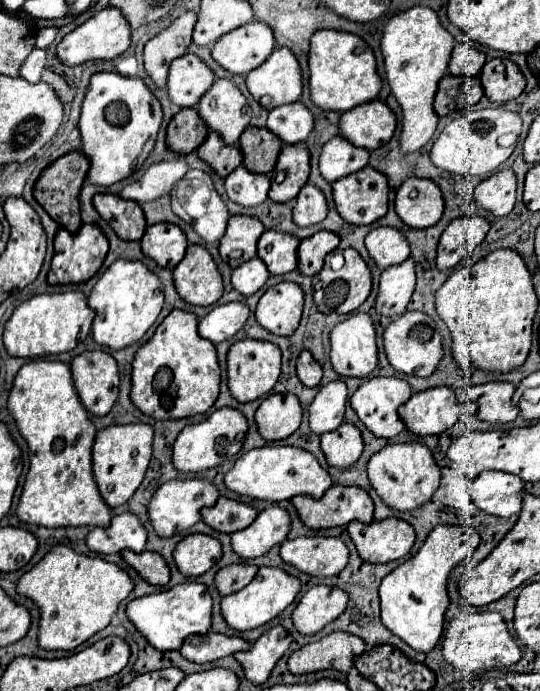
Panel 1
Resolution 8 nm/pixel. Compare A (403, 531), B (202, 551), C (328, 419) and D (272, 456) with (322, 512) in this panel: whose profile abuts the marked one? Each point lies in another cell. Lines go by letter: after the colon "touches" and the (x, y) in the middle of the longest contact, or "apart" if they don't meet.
A: touches (359, 521)
B: apart
C: apart
D: touches (311, 495)

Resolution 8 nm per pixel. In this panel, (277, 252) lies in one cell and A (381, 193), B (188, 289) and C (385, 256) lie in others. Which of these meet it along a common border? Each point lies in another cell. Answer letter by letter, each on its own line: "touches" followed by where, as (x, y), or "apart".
A: apart
B: apart
C: apart

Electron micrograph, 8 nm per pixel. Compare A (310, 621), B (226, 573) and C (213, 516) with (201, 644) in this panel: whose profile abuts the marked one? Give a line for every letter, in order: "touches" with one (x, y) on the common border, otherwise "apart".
A: apart
B: apart
C: apart

